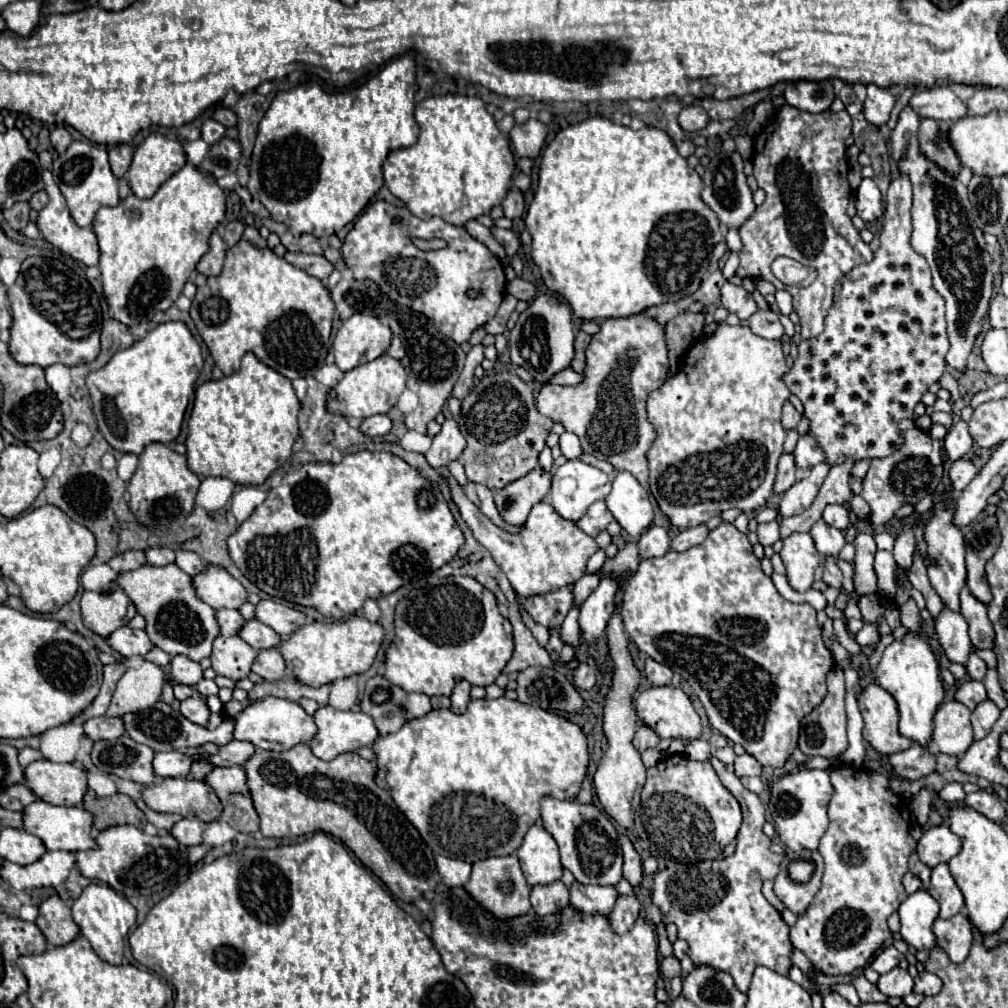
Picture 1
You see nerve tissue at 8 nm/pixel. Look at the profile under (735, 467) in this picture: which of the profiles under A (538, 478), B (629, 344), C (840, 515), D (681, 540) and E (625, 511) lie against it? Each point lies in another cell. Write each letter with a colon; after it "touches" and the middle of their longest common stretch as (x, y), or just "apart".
A: apart
B: touches (654, 428)
C: apart
D: touches (693, 526)
E: touches (651, 496)

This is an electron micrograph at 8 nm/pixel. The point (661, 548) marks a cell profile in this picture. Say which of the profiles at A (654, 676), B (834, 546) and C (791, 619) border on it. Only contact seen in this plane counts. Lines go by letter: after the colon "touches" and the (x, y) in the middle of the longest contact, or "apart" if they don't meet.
A: apart
B: apart
C: touches (655, 556)

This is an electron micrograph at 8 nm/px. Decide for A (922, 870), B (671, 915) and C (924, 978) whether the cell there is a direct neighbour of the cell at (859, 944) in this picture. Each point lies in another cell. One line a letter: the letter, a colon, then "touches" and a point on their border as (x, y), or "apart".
A: touches (908, 860)
B: touches (789, 938)
C: apart

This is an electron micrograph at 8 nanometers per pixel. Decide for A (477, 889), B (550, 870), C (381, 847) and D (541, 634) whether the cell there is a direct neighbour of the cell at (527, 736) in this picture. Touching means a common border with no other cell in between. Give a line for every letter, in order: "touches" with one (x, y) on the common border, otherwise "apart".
A: touches (493, 856)
B: touches (525, 834)
C: touches (408, 820)
D: apart

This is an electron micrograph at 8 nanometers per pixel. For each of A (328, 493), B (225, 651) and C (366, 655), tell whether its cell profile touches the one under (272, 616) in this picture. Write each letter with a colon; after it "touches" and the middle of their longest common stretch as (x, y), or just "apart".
A: touches (281, 600)
B: apart
C: touches (294, 631)

